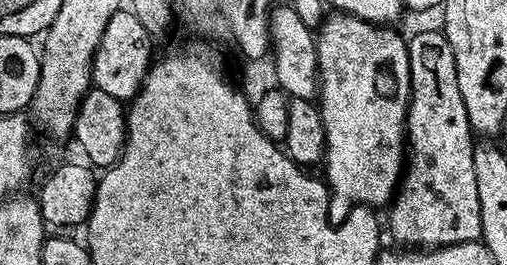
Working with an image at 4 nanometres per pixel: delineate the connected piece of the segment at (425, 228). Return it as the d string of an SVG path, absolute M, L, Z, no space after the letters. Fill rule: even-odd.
M425 28L422 32L417 32L412 37L408 37L407 43L409 45L409 113L405 115L405 134L407 137L407 163L403 168L403 175L399 181L399 187L391 201L391 207L389 212L389 228L387 224L387 232L394 236L398 241L396 242L401 246L408 246L409 248L442 248L443 246L451 246L452 244L462 244L463 242L471 242L472 240L481 240L481 227L483 226L483 218L479 214L479 189L475 186L475 170L473 169L473 145L475 143L475 133L473 127L469 124L467 118L467 106L463 106L463 94L459 94L459 74L455 70L455 54L451 50L451 42L447 42L444 31L438 30L437 32L433 28Z

